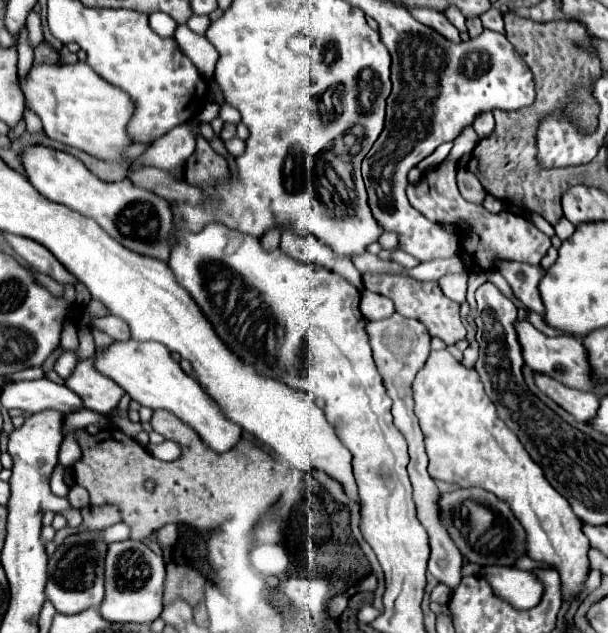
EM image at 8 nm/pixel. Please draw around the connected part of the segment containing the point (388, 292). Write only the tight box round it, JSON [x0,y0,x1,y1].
[363,274,465,344]

